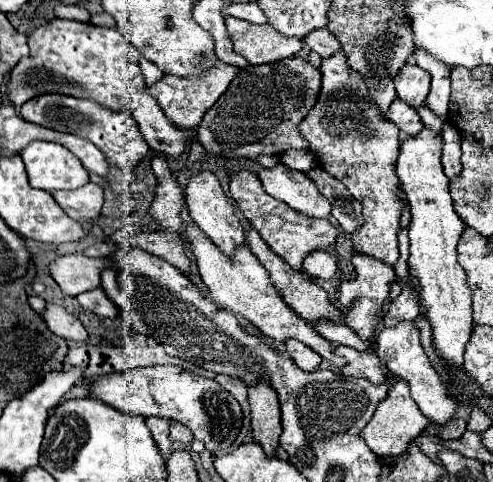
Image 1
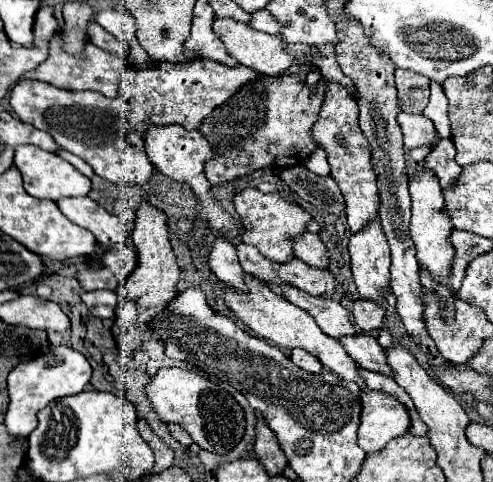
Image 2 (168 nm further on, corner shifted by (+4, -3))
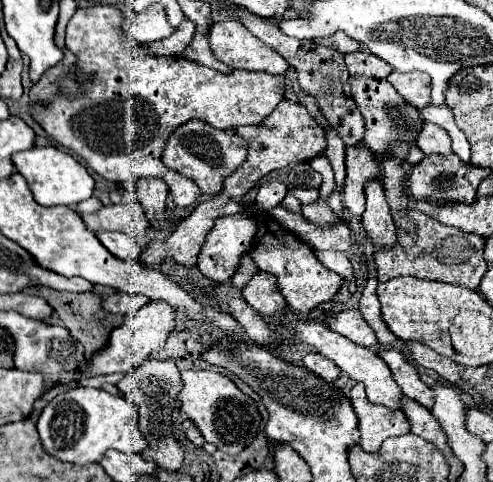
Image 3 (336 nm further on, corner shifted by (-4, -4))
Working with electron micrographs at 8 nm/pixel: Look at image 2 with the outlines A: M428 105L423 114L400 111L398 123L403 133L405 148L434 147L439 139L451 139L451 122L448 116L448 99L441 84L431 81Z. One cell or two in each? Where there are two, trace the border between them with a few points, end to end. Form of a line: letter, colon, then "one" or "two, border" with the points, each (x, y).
A: two, border (422, 114), (431, 121), (439, 138)

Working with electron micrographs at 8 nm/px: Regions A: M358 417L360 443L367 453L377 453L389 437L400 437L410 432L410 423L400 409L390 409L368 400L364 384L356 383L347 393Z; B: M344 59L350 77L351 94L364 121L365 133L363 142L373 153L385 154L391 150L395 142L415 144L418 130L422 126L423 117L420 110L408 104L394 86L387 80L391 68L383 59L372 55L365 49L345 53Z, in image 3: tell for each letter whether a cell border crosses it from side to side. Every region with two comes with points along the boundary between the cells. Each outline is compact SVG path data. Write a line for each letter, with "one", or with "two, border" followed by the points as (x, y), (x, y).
A: one
B: one

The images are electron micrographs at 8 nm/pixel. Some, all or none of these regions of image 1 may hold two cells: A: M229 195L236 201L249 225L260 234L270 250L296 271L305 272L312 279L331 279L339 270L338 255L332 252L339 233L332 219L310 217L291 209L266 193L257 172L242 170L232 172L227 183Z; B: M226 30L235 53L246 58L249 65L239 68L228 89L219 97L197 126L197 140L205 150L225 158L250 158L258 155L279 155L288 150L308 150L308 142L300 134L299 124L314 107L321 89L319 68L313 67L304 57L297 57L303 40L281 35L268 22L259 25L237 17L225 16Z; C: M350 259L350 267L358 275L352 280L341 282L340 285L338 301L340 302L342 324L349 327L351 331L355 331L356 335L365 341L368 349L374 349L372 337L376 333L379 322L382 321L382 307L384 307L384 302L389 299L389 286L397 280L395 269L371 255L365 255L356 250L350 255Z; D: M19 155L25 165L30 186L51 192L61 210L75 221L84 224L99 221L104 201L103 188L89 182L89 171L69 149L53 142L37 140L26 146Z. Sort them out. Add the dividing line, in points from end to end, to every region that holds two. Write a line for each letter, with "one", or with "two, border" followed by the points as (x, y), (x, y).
A: two, border (331, 251), (314, 250), (302, 262), (303, 269)
B: two, border (295, 56), (278, 59), (274, 62), (249, 65)
C: one
D: two, border (89, 182), (77, 188), (56, 189), (51, 192)

